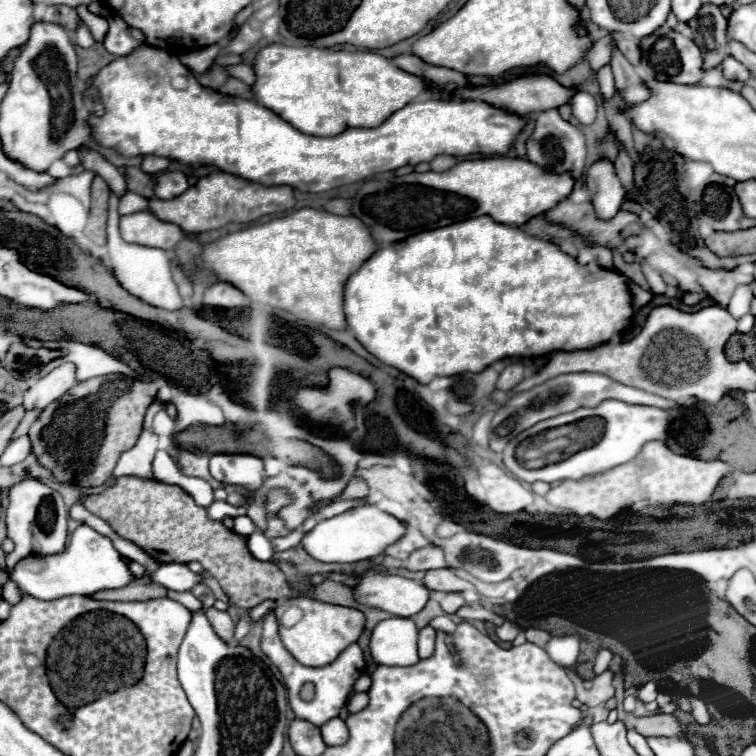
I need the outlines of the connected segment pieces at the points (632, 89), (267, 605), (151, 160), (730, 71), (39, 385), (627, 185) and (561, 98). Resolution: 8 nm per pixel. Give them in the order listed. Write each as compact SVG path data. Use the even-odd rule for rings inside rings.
M613 42L613 54L611 54L611 68L613 68L613 76L615 76L615 88L623 94L625 102L629 104L639 104L643 102L649 92L643 86L641 76L637 74L635 66L631 66L627 62L627 58L621 54L621 50L617 48L617 44Z
M265 600L265 602L257 604L255 608L249 608L247 614L249 614L251 622L259 622L259 620L267 614L267 610L271 610L271 608L275 608L275 602L273 602L273 600Z
M145 156L139 168L145 174L157 174L157 172L163 172L169 164L171 164L171 160L167 160L167 158L161 158L161 156Z
M729 56L729 58L723 60L723 76L727 80L741 80L741 82L745 82L751 74L741 62L737 62L733 56Z
M61 364L41 380L37 380L23 396L23 408L25 410L43 410L53 400L61 398L69 388L77 384L75 378L75 364Z
M623 148L619 150L619 156L615 160L615 170L617 170L617 178L623 184L623 188L631 192L633 190L633 162Z
M531 74L531 76L521 76L513 82L507 84L497 84L497 86L469 86L469 88L459 88L455 90L455 98L463 98L463 100L485 100L497 108L505 108L511 112L517 112L521 116L527 116L531 112L541 112L541 110L549 110L549 108L559 108L561 104L567 104L571 100L575 92L569 88L563 88L559 82L555 82L551 76L539 76L539 74Z

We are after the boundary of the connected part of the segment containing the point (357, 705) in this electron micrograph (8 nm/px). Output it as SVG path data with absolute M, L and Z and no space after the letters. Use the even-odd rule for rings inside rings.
M361 692L361 694L355 694L353 698L351 698L351 702L349 702L349 712L351 714L355 714L355 712L361 712L365 706L369 704L369 696L365 694L365 692Z

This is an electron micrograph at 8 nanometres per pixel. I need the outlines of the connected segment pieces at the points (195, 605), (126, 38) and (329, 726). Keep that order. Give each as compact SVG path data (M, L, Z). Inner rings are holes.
M169 592L169 596L171 596L173 600L183 602L189 610L203 610L203 602L197 600L191 592L183 592L183 594L179 594L179 592ZM195 600L197 600L197 602L195 602Z
M111 16L109 18L109 34L105 38L107 52L115 54L115 56L129 56L131 52L135 52L145 44L145 36L141 30L137 28L129 28L129 24L125 24L125 20Z
M333 718L327 724L323 724L321 734L323 734L323 740L327 746L345 744L345 740L349 740L349 730L345 728L345 722L341 718Z

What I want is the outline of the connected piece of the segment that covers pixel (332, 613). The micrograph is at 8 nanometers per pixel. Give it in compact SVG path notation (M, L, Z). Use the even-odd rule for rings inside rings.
M295 596L281 602L281 606L277 604L275 618L279 622L279 636L283 646L303 666L331 664L349 644L357 642L365 626L365 616L359 610L325 604L307 596Z

